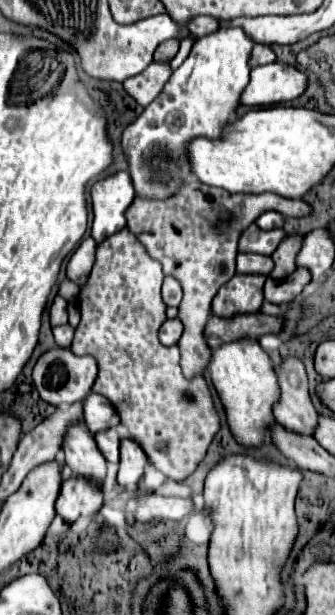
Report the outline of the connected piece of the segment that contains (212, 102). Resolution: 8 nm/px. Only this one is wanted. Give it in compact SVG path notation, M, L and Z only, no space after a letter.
M218 28L216 32L198 38L188 58L176 68L174 76L170 76L164 92L124 130L122 146L128 154L130 176L138 196L172 196L190 176L184 146L194 136L220 136L238 106L240 92L250 80L250 54L254 46L256 42L244 28Z

